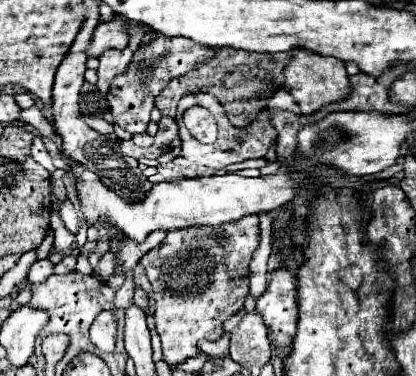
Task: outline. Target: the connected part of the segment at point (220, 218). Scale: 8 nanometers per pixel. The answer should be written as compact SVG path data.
M70 165L72 171L78 177L78 199L82 203L82 211L88 219L90 225L94 225L96 221L110 223L116 225L122 233L128 233L128 237L136 243L142 243L146 239L146 233L152 233L156 229L162 231L174 231L174 229L186 229L186 227L194 227L194 225L210 225L210 227L220 227L224 223L230 221L238 221L246 215L260 215L270 213L282 205L286 205L296 191L300 189L286 173L276 173L276 175L266 175L266 177L258 177L258 179L248 179L242 175L222 175L222 177L204 177L204 179L182 179L178 183L158 183L152 187L152 191L146 195L146 199L142 199L140 203L128 203L124 199L120 199L112 189L108 189L98 175L94 175L92 171L88 171L84 165Z

